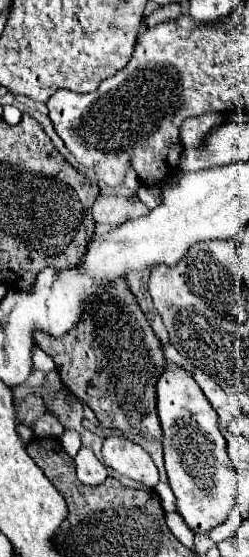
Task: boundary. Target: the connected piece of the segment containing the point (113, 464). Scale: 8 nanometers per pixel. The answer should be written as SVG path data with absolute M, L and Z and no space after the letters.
M109 436L103 442L103 464L117 474L123 474L135 482L143 482L149 488L155 488L159 482L157 466L151 456L127 438Z

